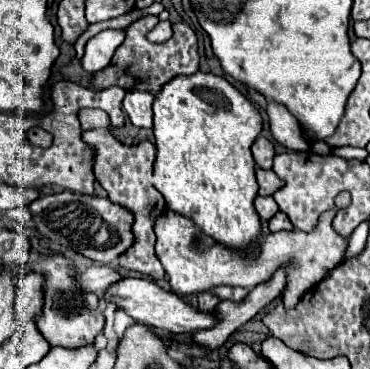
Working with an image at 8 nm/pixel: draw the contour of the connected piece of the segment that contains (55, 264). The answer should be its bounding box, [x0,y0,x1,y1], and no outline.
[18,254,104,348]

